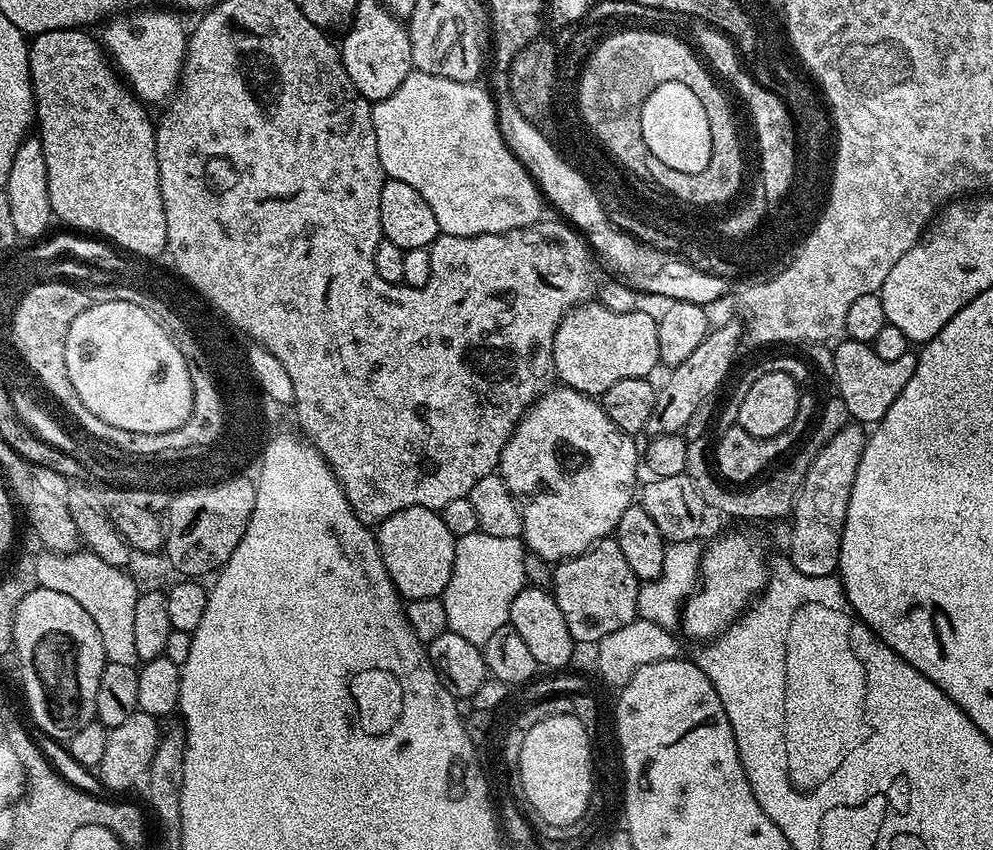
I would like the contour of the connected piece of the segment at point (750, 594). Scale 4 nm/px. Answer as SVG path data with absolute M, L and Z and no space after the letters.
M728 532L712 549L703 553L700 562L702 583L693 591L686 601L686 616L688 612L688 628L696 636L715 638L727 630L734 621L744 615L746 609L764 591L770 579L770 563L764 544L752 532Z

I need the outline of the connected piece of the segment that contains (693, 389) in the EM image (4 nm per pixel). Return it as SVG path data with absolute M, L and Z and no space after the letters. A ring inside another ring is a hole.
M739 323L724 324L721 328L713 327L708 333L708 337L682 362L678 367L671 369L656 390L656 401L654 410L650 410L650 422L646 422L644 432L649 437L661 436L662 434L681 433L697 409L697 405L707 400L713 399L720 388L720 383L728 376L728 371L732 368L732 359L736 356L736 347L742 340L742 328ZM740 327L740 328L739 328Z

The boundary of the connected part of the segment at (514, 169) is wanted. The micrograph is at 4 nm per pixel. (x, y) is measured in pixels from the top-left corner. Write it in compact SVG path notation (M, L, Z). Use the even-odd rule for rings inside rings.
M413 70L394 94L372 104L378 158L385 177L414 186L426 198L426 206L434 210L434 218L438 218L440 231L446 236L502 234L535 224L542 216L542 193L506 146L498 130L496 105L489 89L480 86Z

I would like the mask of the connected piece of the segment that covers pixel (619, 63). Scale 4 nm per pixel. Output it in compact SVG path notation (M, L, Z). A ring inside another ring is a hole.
M625 27L626 35L618 36L616 41L609 41L607 38L601 39L599 43L591 49L592 59L590 70L584 79L583 93L589 105L600 105L608 110L621 110L629 108L629 105L637 104L640 97L646 99L651 92L662 82L682 82L682 86L690 86L694 90L694 95L698 97L698 102L702 102L705 110L710 110L714 100L718 100L714 85L718 83L717 77L706 67L705 61L694 51L691 43L683 44L676 36L671 36L671 31L651 32L642 28Z

